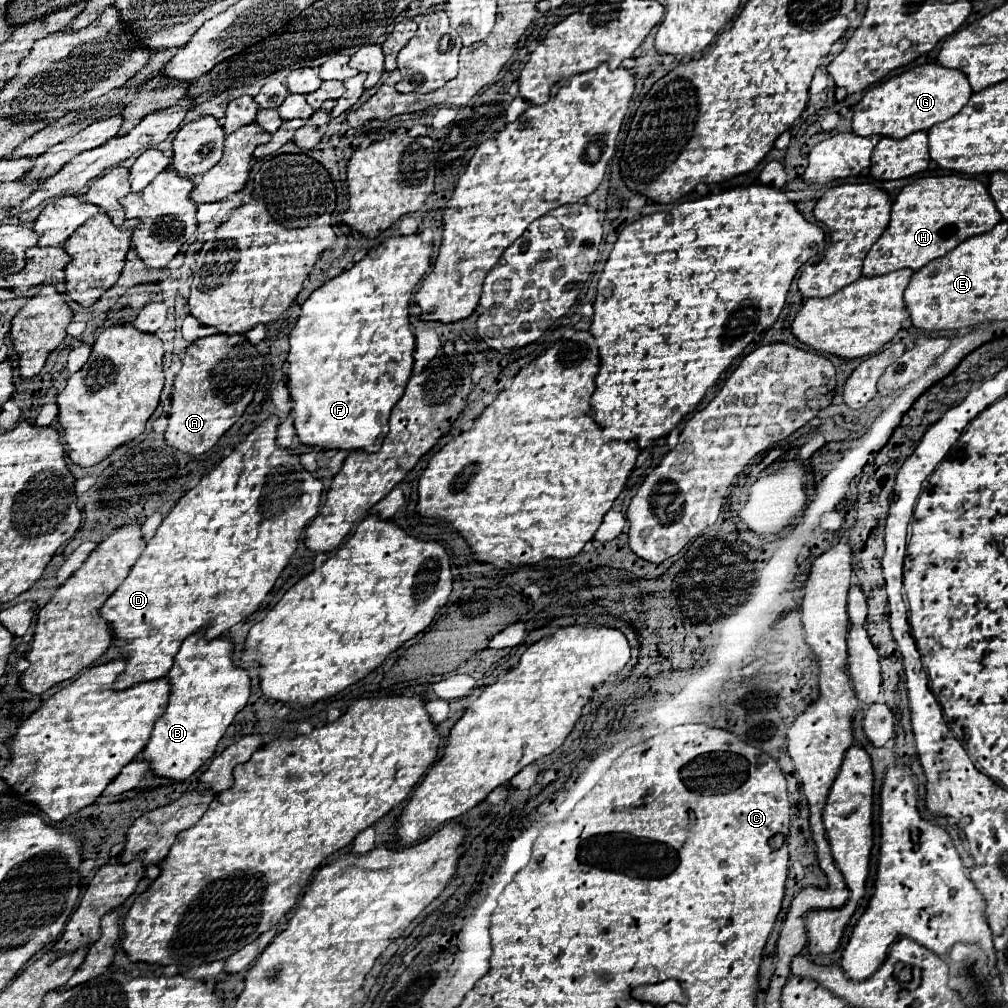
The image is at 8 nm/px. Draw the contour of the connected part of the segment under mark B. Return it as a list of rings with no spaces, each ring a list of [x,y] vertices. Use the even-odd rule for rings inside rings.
[[[199,630],[197,634],[185,638],[175,656],[175,664],[167,674],[171,680],[167,712],[155,722],[149,744],[143,750],[143,758],[151,762],[151,770],[157,776],[187,780],[213,756],[215,746],[225,734],[227,726],[247,704],[249,672],[245,668],[237,668],[231,658],[233,642],[225,636],[207,640],[205,630]]]

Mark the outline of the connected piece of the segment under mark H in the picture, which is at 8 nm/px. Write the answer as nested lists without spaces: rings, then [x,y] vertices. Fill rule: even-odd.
[[[961,174],[917,178],[895,198],[891,222],[865,256],[863,274],[879,276],[899,268],[919,270],[933,258],[941,258],[951,252],[963,240],[989,232],[997,222],[1001,222],[999,210],[981,182]]]

